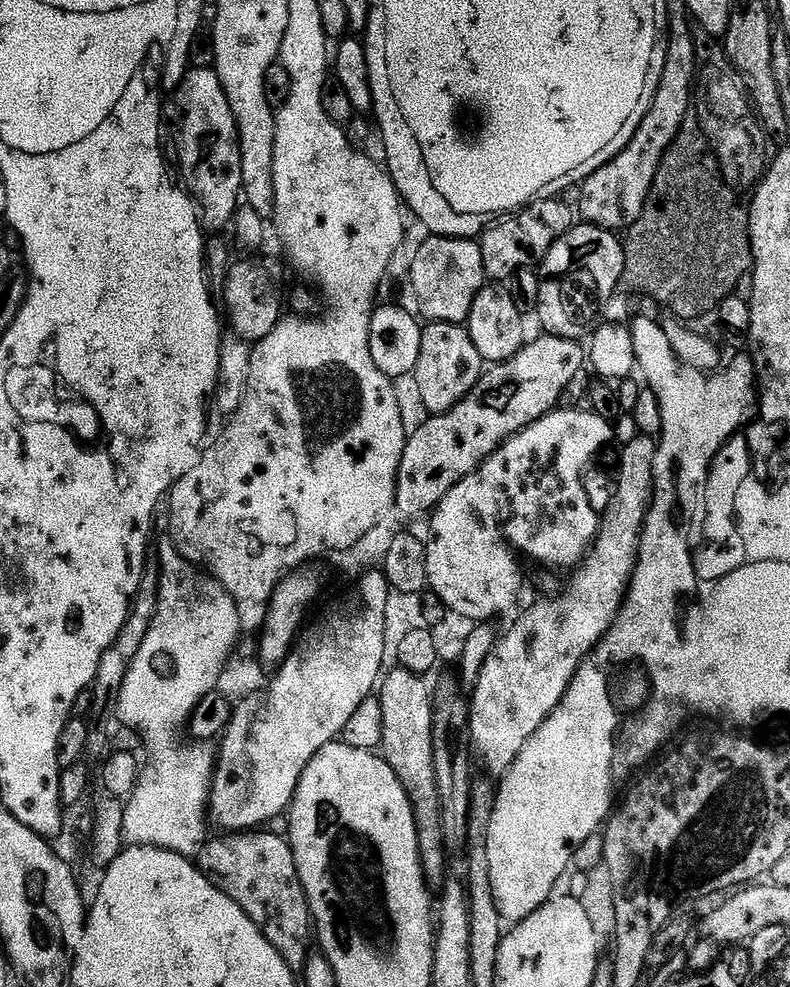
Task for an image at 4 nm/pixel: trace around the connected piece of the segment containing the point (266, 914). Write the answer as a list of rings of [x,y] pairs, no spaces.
[[[232,830],[206,841],[198,867],[260,928],[261,935],[277,949],[288,967],[300,970],[306,963],[304,932],[310,924],[310,913],[296,878],[292,847],[283,835],[264,831],[268,830]]]

